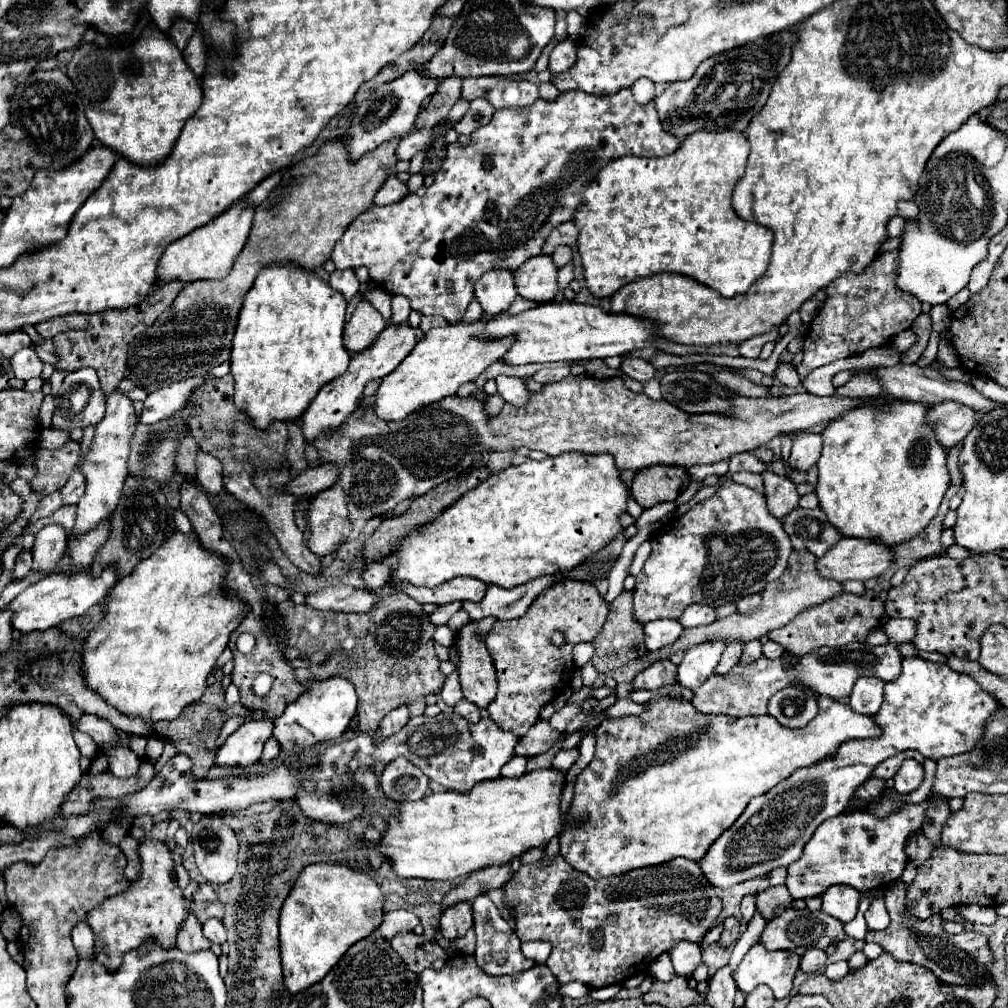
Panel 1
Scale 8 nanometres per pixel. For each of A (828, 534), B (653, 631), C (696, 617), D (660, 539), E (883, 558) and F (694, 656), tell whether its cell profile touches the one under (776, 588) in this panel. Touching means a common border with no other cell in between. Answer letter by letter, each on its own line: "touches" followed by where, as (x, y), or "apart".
A: touches (806, 550)
B: touches (668, 645)
C: touches (701, 626)
D: touches (780, 575)
E: touches (822, 575)
F: touches (707, 642)

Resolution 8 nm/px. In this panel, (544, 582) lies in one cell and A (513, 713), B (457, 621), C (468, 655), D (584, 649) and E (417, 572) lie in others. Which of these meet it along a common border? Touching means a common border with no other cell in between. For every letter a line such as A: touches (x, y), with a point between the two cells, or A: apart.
A: touches (531, 602)
B: touches (467, 613)
C: touches (485, 617)
D: apart
E: touches (527, 582)

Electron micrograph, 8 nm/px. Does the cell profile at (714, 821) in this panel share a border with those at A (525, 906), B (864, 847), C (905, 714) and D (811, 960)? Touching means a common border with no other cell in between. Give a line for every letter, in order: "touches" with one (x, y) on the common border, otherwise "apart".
A: touches (628, 871)
B: apart
C: touches (790, 775)
D: apart

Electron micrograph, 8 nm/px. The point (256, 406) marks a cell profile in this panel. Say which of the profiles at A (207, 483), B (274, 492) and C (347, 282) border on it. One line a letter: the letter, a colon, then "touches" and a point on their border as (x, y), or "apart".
A: apart
B: touches (243, 411)
C: touches (337, 291)

